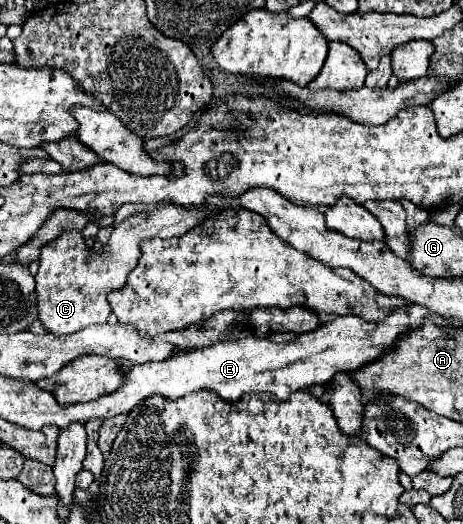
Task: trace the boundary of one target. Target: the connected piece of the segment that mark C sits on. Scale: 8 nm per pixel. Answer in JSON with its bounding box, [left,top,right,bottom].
[36,231,136,335]

